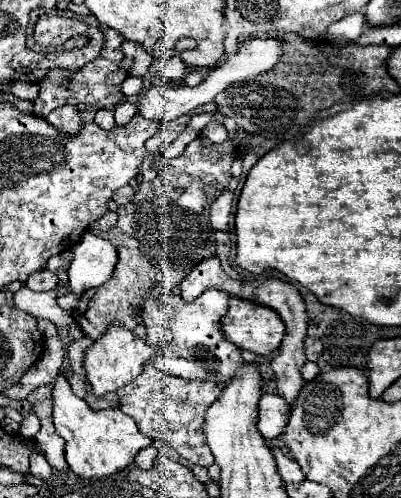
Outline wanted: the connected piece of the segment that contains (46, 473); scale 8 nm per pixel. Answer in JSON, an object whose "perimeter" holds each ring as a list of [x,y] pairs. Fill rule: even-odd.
{"perimeter":[[[42,452],[30,456],[30,470],[28,470],[28,474],[34,476],[34,478],[38,478],[38,480],[44,480],[44,482],[50,480],[52,468],[50,468],[50,464],[46,462],[46,458],[44,458]]]}

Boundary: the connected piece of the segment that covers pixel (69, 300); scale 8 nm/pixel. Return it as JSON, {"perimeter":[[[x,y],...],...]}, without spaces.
{"perimeter":[[[68,292],[68,294],[60,296],[56,302],[58,302],[58,306],[60,306],[60,308],[64,308],[64,310],[72,312],[72,310],[78,306],[78,300],[80,300],[80,296],[78,296],[78,294],[74,294],[74,292]]]}

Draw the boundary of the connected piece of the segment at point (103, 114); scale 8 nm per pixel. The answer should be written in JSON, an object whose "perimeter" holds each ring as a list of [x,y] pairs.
{"perimeter":[[[102,108],[96,112],[94,122],[102,128],[102,130],[112,130],[114,128],[114,112],[110,108]]]}

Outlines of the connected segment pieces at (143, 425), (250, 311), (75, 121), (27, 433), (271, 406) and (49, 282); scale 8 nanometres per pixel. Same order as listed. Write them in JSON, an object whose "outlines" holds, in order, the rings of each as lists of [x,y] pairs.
{"outlines":[[[[146,364],[142,374],[118,390],[120,410],[130,414],[136,426],[152,440],[162,440],[172,446],[184,460],[200,466],[212,464],[212,452],[202,442],[202,414],[220,396],[220,386],[214,382],[188,382],[168,376],[154,364]]],[[[234,296],[222,318],[222,332],[240,350],[250,350],[258,356],[270,356],[286,334],[284,322],[274,310]]],[[[60,106],[56,110],[52,110],[48,116],[46,116],[46,122],[56,126],[56,130],[72,136],[72,134],[78,134],[80,128],[82,128],[82,118],[76,110],[76,106]]],[[[22,412],[20,434],[22,434],[24,438],[34,438],[38,430],[40,430],[40,420],[34,416],[34,412]]],[[[262,394],[258,404],[258,430],[266,440],[272,440],[284,432],[284,426],[290,418],[292,406],[276,396],[276,394]]],[[[44,268],[44,270],[38,270],[36,274],[30,274],[30,278],[26,280],[26,286],[36,292],[44,292],[44,290],[52,290],[56,286],[56,282],[58,282],[56,274]]]]}

